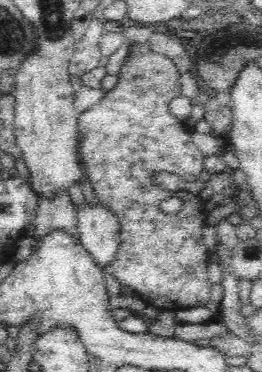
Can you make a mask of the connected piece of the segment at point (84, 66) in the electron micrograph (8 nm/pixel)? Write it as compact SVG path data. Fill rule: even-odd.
M92 18L91 26L81 42L76 43L76 50L69 64L69 75L83 79L89 72L97 71L101 64L100 42L104 34L103 18Z

